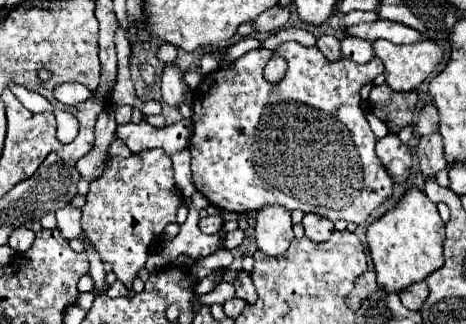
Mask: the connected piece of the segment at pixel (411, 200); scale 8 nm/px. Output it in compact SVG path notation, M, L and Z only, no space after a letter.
M410 188L396 208L372 222L366 232L366 240L374 262L376 282L388 294L398 294L410 284L422 282L444 264L444 222L436 204L418 188Z

